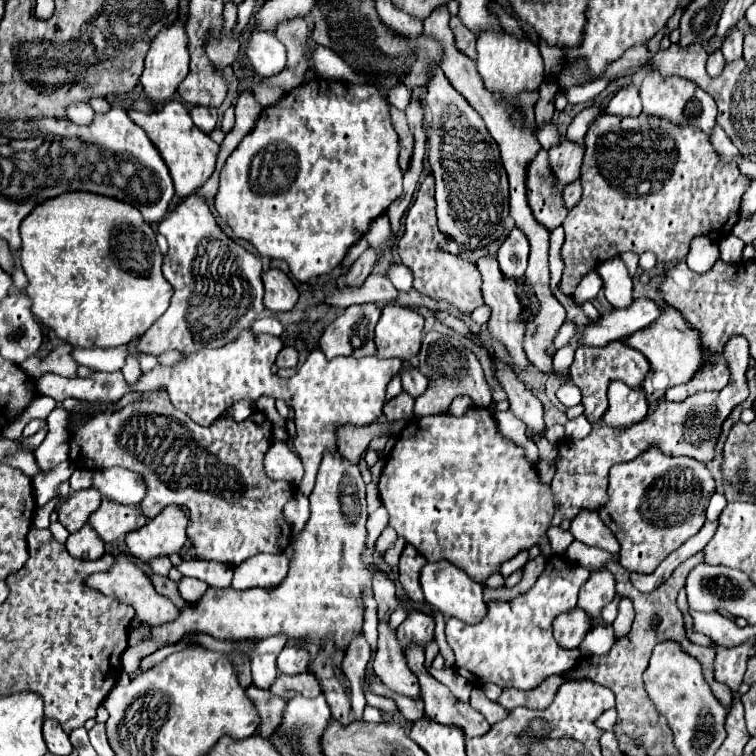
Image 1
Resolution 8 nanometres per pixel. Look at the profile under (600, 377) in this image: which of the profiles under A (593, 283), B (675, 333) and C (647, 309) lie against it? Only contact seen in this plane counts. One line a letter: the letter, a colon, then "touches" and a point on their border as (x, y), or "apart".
A: apart
B: touches (644, 356)
C: touches (600, 346)

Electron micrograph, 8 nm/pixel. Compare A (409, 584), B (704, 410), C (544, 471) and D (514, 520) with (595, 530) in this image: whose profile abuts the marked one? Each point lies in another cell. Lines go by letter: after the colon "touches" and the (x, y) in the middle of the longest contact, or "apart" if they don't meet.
A: apart
B: touches (581, 510)
C: apart
D: apart

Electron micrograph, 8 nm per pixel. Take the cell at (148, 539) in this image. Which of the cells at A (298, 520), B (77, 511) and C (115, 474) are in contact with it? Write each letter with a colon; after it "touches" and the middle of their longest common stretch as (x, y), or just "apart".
A: apart
B: apart
C: apart

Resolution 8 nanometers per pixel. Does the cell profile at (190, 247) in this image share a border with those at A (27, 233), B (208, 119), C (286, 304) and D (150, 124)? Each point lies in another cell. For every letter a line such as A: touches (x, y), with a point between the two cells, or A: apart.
A: touches (169, 300)
B: apart
C: touches (264, 292)
D: touches (187, 196)

